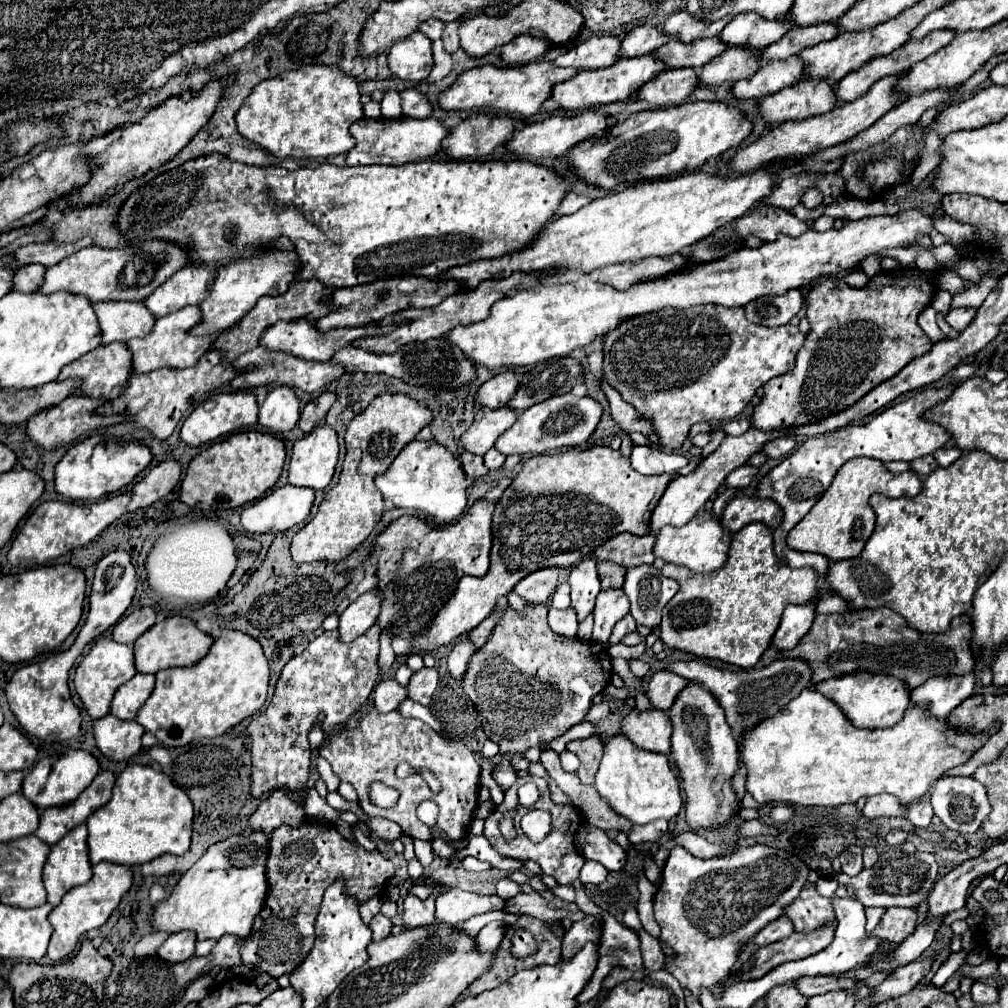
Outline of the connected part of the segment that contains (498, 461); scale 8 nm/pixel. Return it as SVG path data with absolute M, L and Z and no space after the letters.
M491 448L491 450L485 454L485 466L487 466L489 470L501 468L503 462L505 462L505 454L501 454L501 452L495 450L495 448Z

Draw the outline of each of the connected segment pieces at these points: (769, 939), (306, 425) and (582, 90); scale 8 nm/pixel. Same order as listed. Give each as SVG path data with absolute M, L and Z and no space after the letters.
M783 914L781 918L777 918L777 922L769 922L769 926L765 926L755 938L753 938L753 944L755 946L767 946L767 944L773 944L781 938L787 938L789 934L793 934L793 924L791 920Z
M323 392L319 398L311 400L305 404L305 408L301 410L301 418L299 418L299 428L307 434L311 432L319 422L323 422L323 418L327 416L331 404L335 400L335 394L333 392Z
M645 54L637 58L621 58L613 66L607 66L601 70L581 70L577 76L565 82L559 82L557 86L553 86L551 98L559 102L559 106L565 110L581 110L581 108L593 108L593 106L611 104L611 102L623 102L663 70L665 66L661 66L661 60L653 58L653 54L649 56Z

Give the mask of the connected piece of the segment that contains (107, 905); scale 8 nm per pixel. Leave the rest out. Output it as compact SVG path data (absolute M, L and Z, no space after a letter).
M101 862L97 866L93 866L93 878L77 888L71 888L59 906L53 908L53 912L49 914L49 922L53 924L55 932L51 936L49 942L49 952L47 956L53 962L61 962L65 958L69 958L77 946L77 940L81 938L81 934L99 928L107 922L107 918L111 916L111 912L119 906L123 894L127 894L127 890L133 884L133 870L129 866L117 866L111 862Z

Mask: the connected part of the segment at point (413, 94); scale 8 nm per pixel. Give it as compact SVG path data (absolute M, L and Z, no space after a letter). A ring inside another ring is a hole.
M415 88L400 92L401 104L403 104L403 114L409 118L429 118L433 114L431 102L427 96Z

